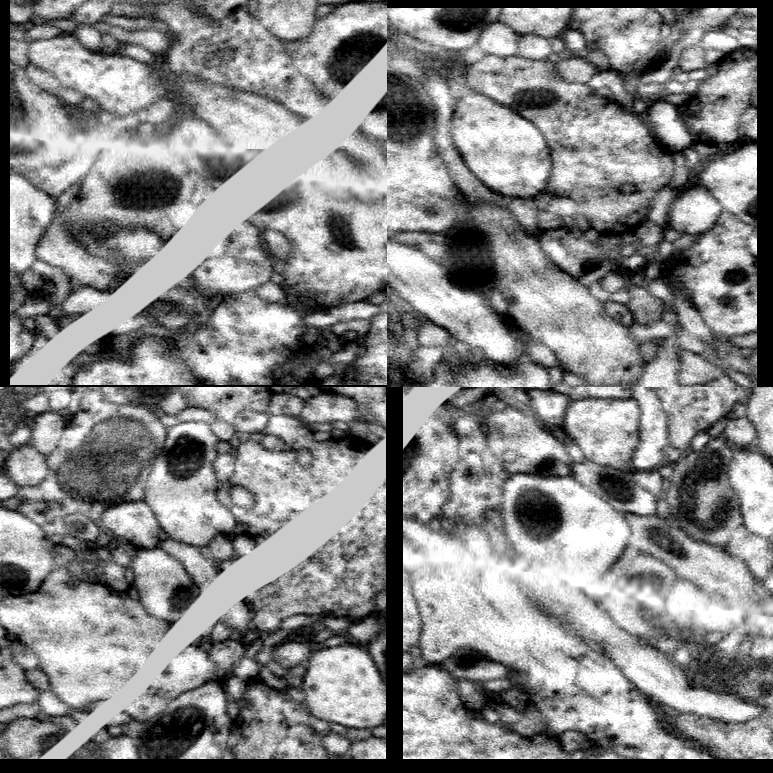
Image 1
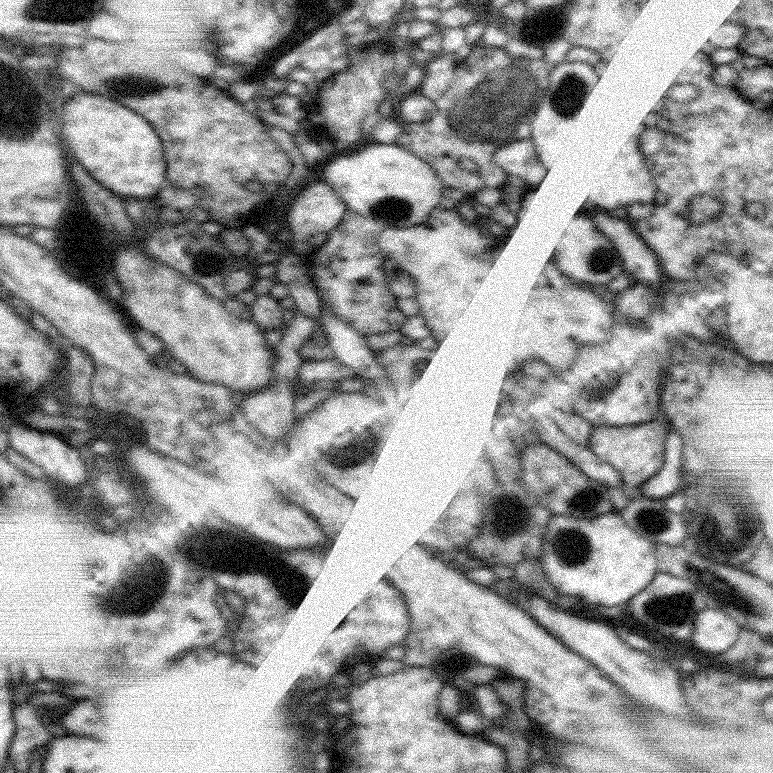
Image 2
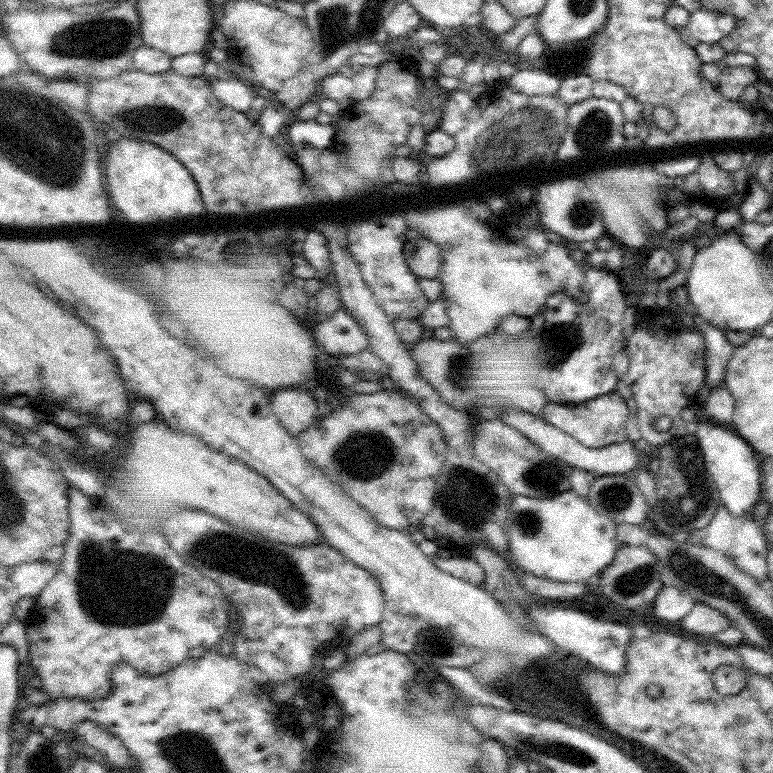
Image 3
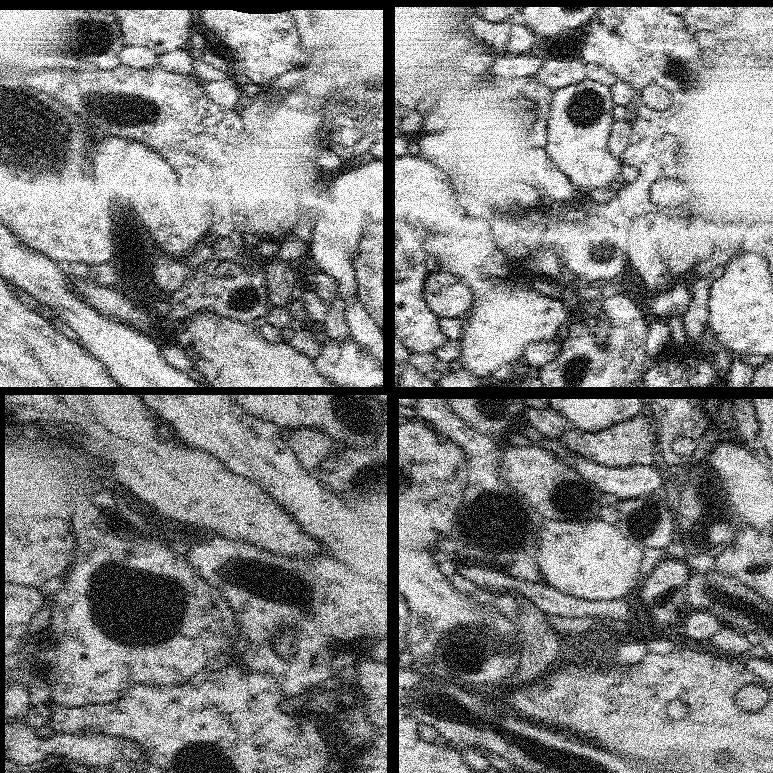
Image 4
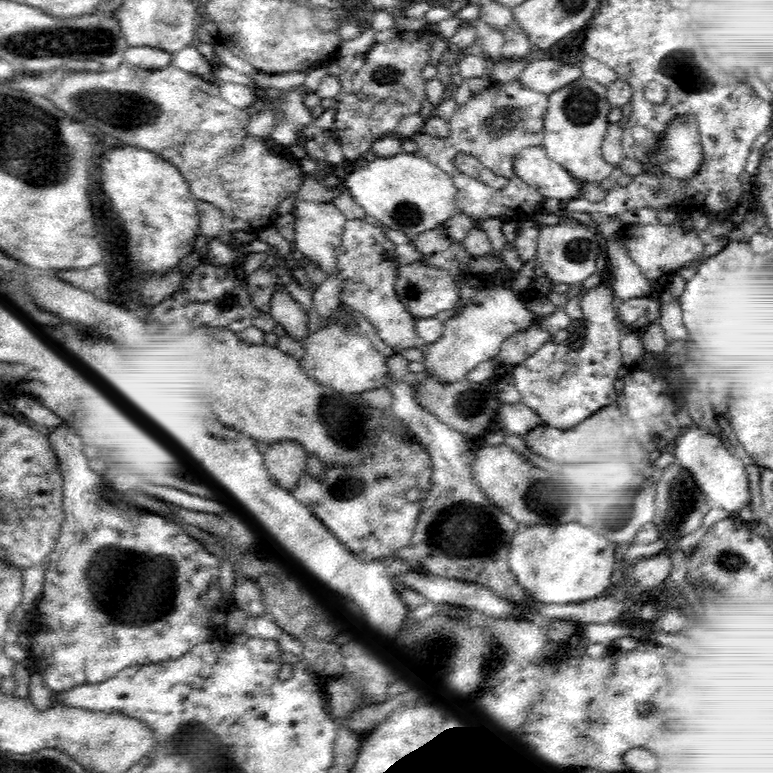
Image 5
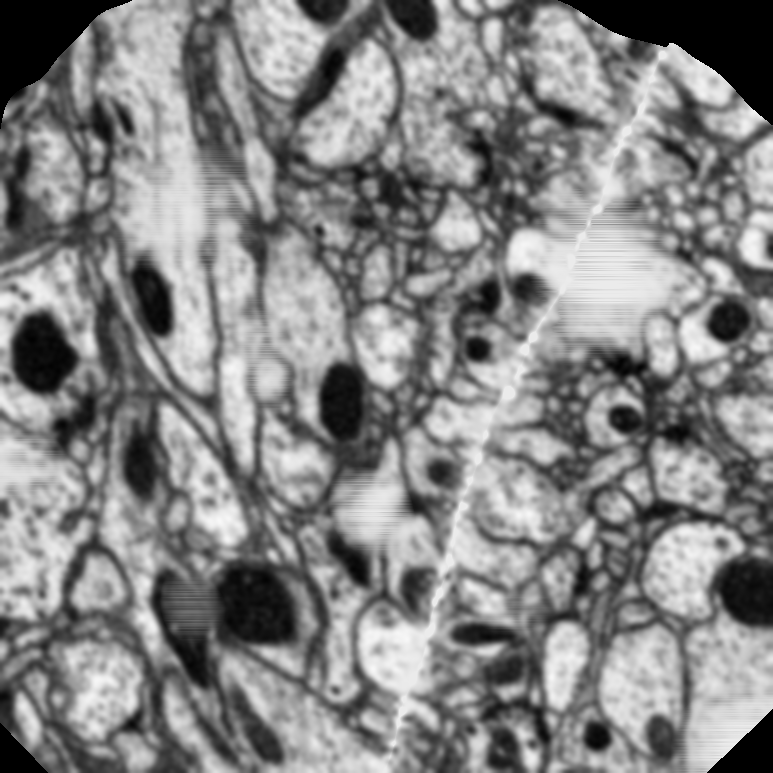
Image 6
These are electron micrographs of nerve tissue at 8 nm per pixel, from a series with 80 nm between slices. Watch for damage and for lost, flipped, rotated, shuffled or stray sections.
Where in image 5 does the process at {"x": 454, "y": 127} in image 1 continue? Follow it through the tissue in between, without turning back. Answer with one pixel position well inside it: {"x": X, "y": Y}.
{"x": 151, "y": 197}

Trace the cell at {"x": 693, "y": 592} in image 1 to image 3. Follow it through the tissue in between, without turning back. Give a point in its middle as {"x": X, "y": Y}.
{"x": 671, "y": 604}

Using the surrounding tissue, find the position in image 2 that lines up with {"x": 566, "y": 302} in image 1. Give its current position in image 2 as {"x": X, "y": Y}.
{"x": 185, "y": 297}

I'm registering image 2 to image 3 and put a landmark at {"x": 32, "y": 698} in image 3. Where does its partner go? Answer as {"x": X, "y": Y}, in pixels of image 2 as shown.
{"x": 27, "y": 691}

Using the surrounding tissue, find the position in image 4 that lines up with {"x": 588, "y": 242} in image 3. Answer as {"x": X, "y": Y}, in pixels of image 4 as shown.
{"x": 610, "y": 274}

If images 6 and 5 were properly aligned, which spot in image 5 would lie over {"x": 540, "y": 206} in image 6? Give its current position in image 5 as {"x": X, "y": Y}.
{"x": 355, "y": 148}

